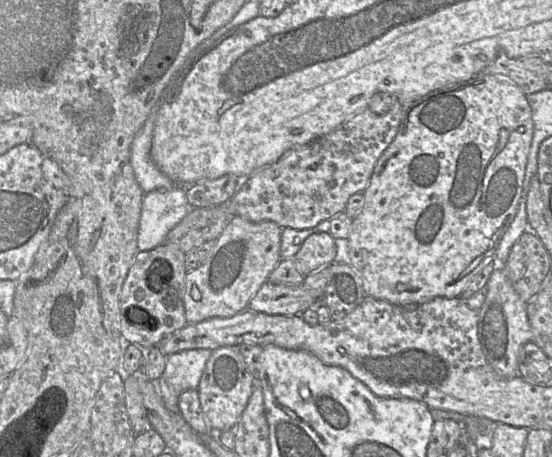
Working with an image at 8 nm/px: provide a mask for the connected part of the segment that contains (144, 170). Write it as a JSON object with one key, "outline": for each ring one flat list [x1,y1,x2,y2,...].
{"outline":[[159,101,145,121,142,128,135,135,130,149,130,162,136,181,144,193,159,189,171,189,175,185,188,186,192,184,175,184,166,176,151,159,151,148,154,136,154,123]]}

